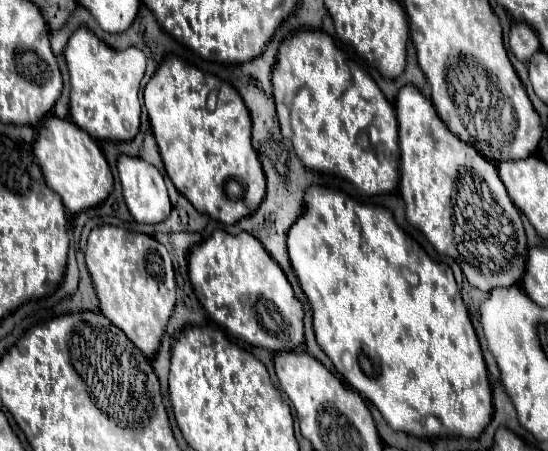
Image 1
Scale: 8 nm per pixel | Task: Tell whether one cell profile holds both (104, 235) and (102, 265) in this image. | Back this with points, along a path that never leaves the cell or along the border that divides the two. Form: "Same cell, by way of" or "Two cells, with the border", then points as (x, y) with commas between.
Same cell, by way of (100, 258)

